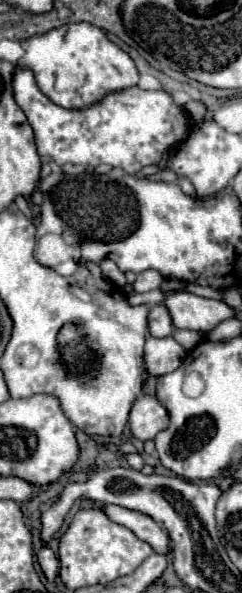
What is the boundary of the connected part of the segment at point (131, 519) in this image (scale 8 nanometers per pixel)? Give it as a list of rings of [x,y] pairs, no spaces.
[[[106,505],[106,515],[124,527],[128,527],[138,539],[146,541],[154,553],[158,555],[168,555],[170,551],[170,537],[164,527],[160,527],[152,517],[144,513],[136,513],[118,505]]]

